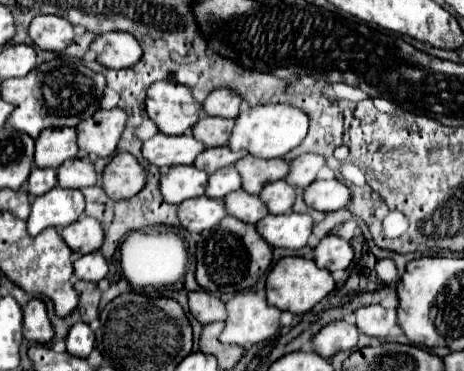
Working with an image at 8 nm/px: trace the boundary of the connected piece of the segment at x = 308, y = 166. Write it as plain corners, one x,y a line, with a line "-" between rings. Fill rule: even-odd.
302,154
296,160
292,160
292,168
290,168
286,182
292,186
306,188
316,180
316,176
324,164
326,164
326,160
320,154

